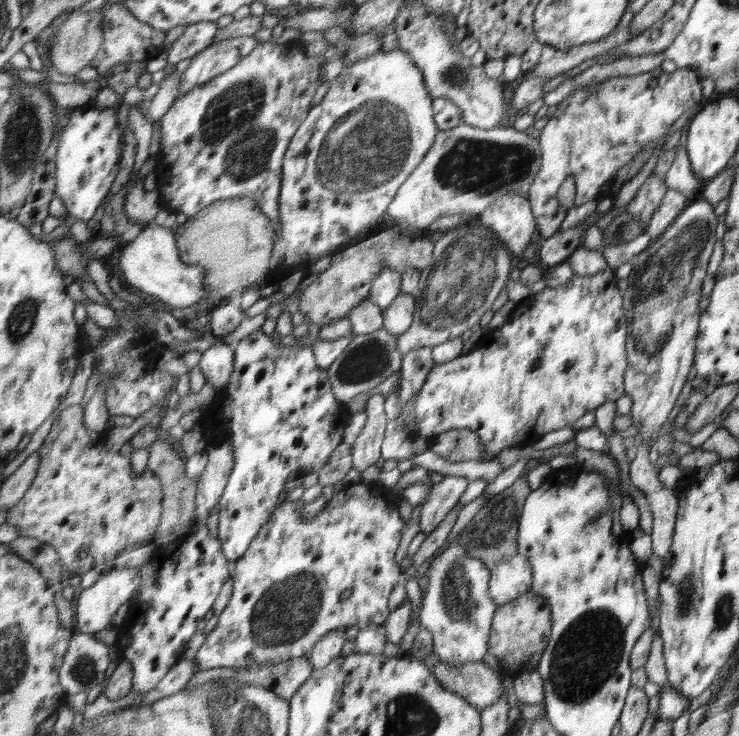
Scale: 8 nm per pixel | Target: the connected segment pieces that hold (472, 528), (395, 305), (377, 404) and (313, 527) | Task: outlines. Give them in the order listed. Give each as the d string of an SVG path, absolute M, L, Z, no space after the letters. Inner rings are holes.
M516 481L502 493L495 494L480 509L471 522L460 533L459 544L467 546L469 554L482 560L486 564L486 569L492 571L494 566L509 562L517 555L517 532L518 523L523 506L528 500L528 496L534 492L534 486L530 486L528 481Z
M410 292L399 294L390 306L383 309L383 329L390 334L401 335L410 328L416 299Z
M380 393L367 401L366 422L351 447L352 467L363 472L381 456L387 418L384 408L385 399Z
M344 488L340 496L334 496L312 520L303 520L299 509L302 503L303 500L283 502L278 510L274 510L270 526L266 526L258 538L254 537L254 546L246 550L246 558L235 562L233 591L228 605L189 663L189 668L195 673L222 667L238 669L250 665L277 665L308 655L316 642L332 630L346 630L353 626L362 629L383 625L389 620L391 613L387 602L400 580L394 554L401 544L404 520L398 510L384 504L382 496L376 496L376 490L372 490L370 496L358 498L358 488L356 494ZM346 590L351 590L351 595L344 601L342 593ZM234 632L236 638L230 640Z

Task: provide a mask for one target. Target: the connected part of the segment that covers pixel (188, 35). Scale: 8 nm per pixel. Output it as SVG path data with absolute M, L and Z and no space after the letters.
M205 20L187 26L184 33L168 49L166 62L169 68L172 69L180 61L192 58L210 46L217 31L215 22Z

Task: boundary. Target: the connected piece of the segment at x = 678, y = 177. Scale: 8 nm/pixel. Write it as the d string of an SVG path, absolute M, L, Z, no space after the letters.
M678 146L672 164L664 176L665 185L685 194L687 198L700 195L704 181L698 179L692 172L690 159L686 148Z

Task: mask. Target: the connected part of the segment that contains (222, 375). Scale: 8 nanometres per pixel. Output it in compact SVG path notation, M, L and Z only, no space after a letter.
M225 343L214 344L201 356L198 363L207 384L215 388L216 394L227 386L233 371L234 350Z

